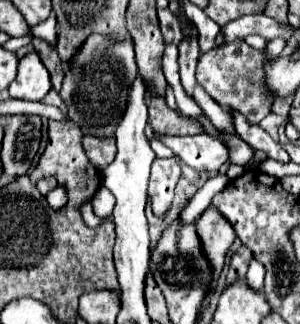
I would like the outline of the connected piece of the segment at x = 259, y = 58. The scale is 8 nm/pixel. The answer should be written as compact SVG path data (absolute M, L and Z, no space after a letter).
M232 42L228 46L218 46L201 55L197 64L196 78L198 83L204 86L204 90L216 102L220 102L220 106L240 110L252 124L258 124L264 116L270 114L272 102L264 98L264 90L260 90L260 86L252 86L248 78L244 78L244 70L260 70L260 66L264 66L266 62L268 60L262 50L256 50L244 42Z

